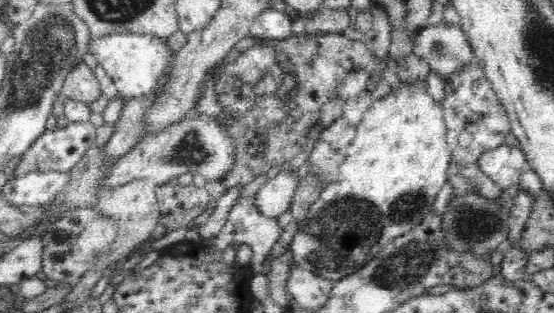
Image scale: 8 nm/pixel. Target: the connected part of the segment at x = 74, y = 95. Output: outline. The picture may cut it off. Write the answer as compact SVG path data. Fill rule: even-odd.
M84 62L78 64L72 72L68 73L62 92L73 101L80 101L86 104L97 101L102 93L100 81Z

